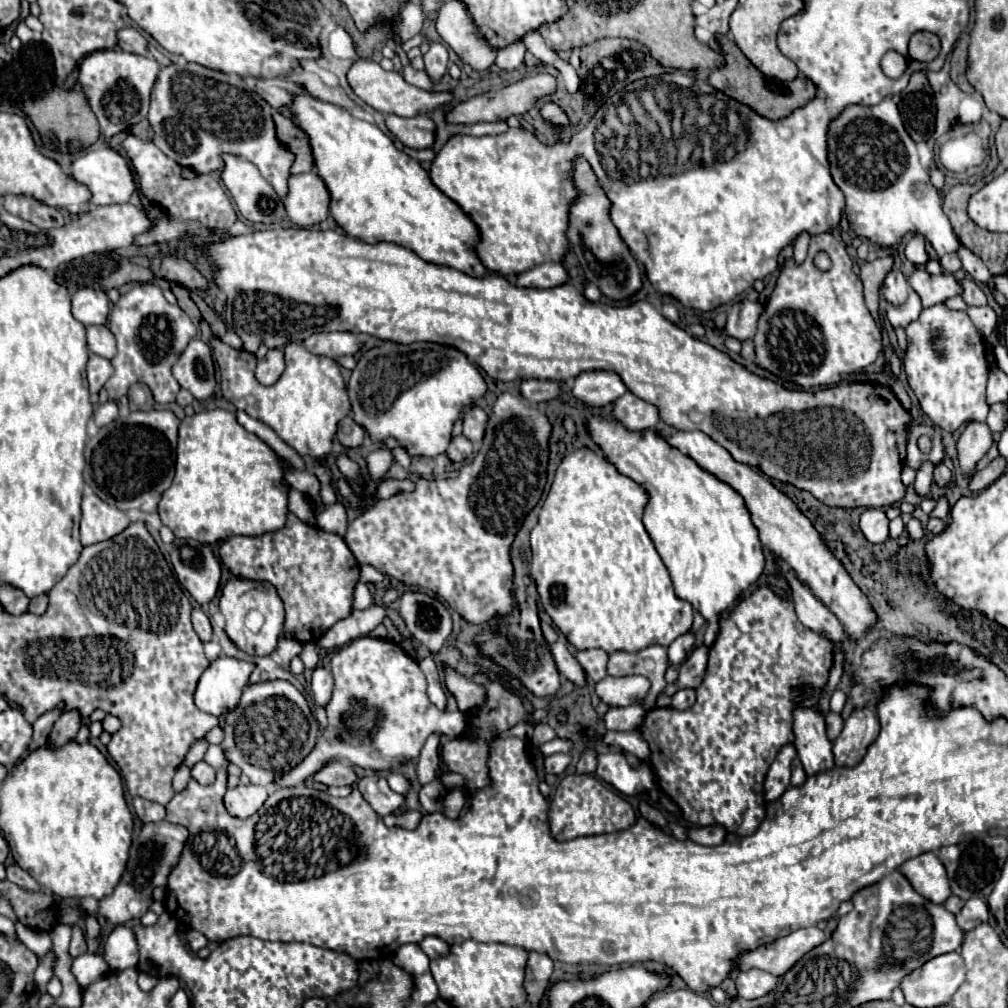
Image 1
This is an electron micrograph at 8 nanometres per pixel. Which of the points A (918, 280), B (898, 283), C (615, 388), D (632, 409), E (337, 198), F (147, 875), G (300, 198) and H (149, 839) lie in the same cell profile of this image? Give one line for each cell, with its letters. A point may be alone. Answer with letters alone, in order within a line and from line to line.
A
B
C
D
E
F H
G

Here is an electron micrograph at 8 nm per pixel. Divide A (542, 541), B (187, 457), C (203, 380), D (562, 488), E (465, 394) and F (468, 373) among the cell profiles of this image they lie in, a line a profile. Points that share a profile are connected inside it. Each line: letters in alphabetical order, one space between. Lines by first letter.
A D
B
C
E F

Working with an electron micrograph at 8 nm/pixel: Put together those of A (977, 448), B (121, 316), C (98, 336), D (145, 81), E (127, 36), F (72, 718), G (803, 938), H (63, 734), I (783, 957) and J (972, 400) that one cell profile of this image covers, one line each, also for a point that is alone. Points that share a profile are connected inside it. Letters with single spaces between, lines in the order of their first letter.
A
B
C
D
E
F H
G I
J

